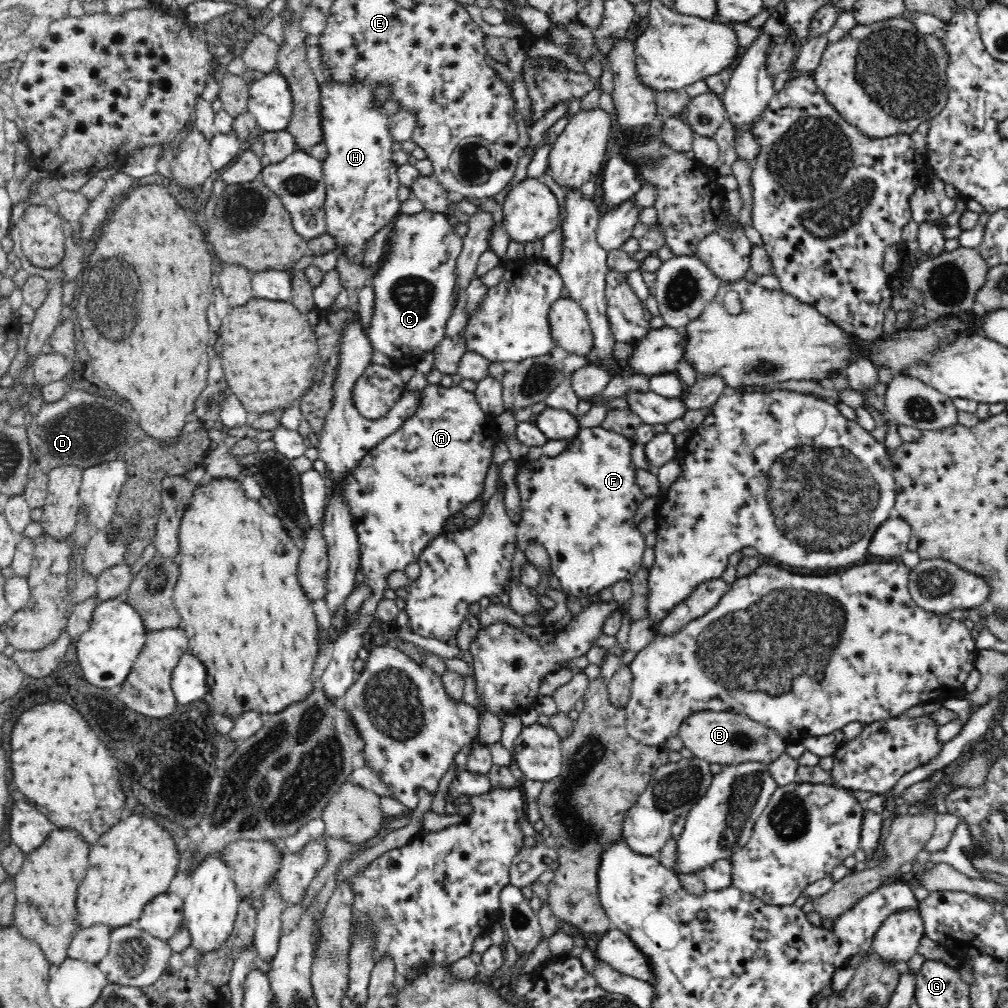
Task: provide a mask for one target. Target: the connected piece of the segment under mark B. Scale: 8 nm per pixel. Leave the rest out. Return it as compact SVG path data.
M701 710L693 712L682 722L677 734L694 757L712 764L737 765L756 761L770 764L785 752L788 742L776 730L732 711Z

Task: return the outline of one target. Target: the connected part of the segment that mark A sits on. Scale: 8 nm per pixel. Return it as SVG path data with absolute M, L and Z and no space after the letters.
M428 384L422 390L422 398L416 412L404 422L404 426L370 450L360 462L360 466L341 480L341 497L349 506L360 543L359 568L366 577L365 582L371 590L371 595L362 602L352 626L334 642L332 658L321 679L322 691L328 699L342 702L345 692L356 680L352 666L358 656L358 650L364 645L362 636L368 632L374 620L377 620L376 606L384 599L384 591L388 590L388 574L403 572L408 564L417 562L426 546L445 534L444 527L448 518L459 510L476 505L482 495L484 479L493 463L494 446L500 442L500 434L488 434L484 430L488 422L486 414L482 412L474 393L459 386Z

